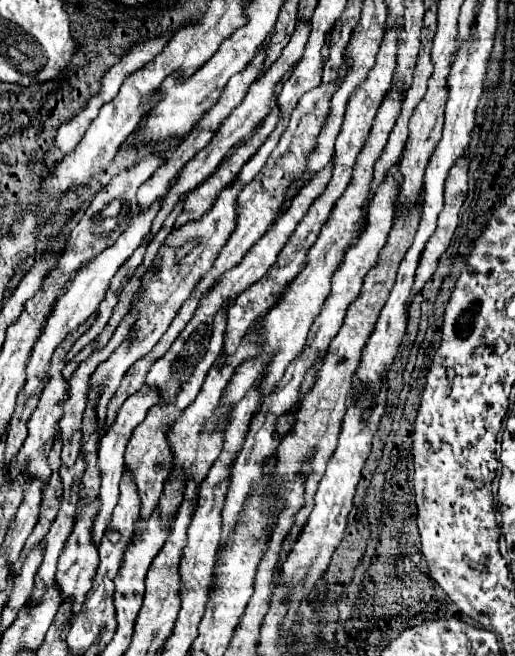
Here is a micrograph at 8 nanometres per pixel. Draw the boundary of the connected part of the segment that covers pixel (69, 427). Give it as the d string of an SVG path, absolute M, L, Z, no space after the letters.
M133 307L131 309L131 313L119 323L119 327L115 329L115 333L113 333L113 337L109 339L109 343L101 349L101 351L93 351L77 369L75 369L75 373L71 375L71 379L69 379L69 383L71 383L71 395L69 395L69 399L67 399L67 403L63 403L63 417L59 419L59 423L57 423L57 431L59 431L59 435L61 435L61 439L63 439L63 451L61 451L61 459L63 459L63 463L67 465L67 467L71 467L73 463L75 463L75 459L77 459L77 455L79 455L79 451L81 451L81 437L83 437L83 411L85 411L85 405L87 405L87 389L89 389L89 379L91 379L91 375L95 373L95 369L103 363L103 361L107 361L109 357L111 357L111 353L127 339L127 335L129 335L129 331L131 331L131 327L135 325L135 321L137 321L137 317L139 317L139 309L137 307Z

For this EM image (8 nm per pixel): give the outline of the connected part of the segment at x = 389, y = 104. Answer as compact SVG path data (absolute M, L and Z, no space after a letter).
M393 85L387 93L387 97L383 99L371 135L363 147L363 151L357 157L357 165L353 169L353 179L347 187L347 193L343 193L343 197L339 199L339 203L335 205L335 211L331 213L331 219L327 221L327 227L323 227L319 239L315 241L315 247L311 247L311 251L307 253L307 265L303 267L303 271L287 285L285 297L283 301L279 301L263 319L263 355L259 355L259 359L249 359L247 363L243 363L243 367L239 367L239 371L235 371L235 379L231 379L231 387L227 387L227 395L223 395L223 407L219 407L219 413L223 413L227 407L233 407L235 403L239 403L239 399L243 399L243 395L251 389L251 385L261 379L261 393L263 399L275 389L275 383L283 377L283 371L287 369L287 365L299 355L299 351L303 351L307 333L311 323L315 321L315 315L319 315L321 305L325 303L329 289L331 289L331 277L333 273L339 269L345 251L357 241L359 237L359 223L365 221L365 209L369 195L371 195L371 181L373 181L373 167L377 163L377 159L381 157L385 145L387 145L387 137L399 117L401 111L401 103L403 103L403 95L405 87L403 85Z

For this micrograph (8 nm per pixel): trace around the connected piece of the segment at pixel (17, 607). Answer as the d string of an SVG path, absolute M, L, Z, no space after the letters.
M41 541L39 545L35 545L33 551L29 551L29 555L27 555L23 567L21 567L21 573L15 579L15 587L13 587L11 597L9 597L9 603L3 609L3 615L1 615L1 631L5 631L15 621L17 613L25 607L25 603L27 603L31 591L33 591L37 569L39 569L39 565L43 561L43 553L45 553L45 541Z

